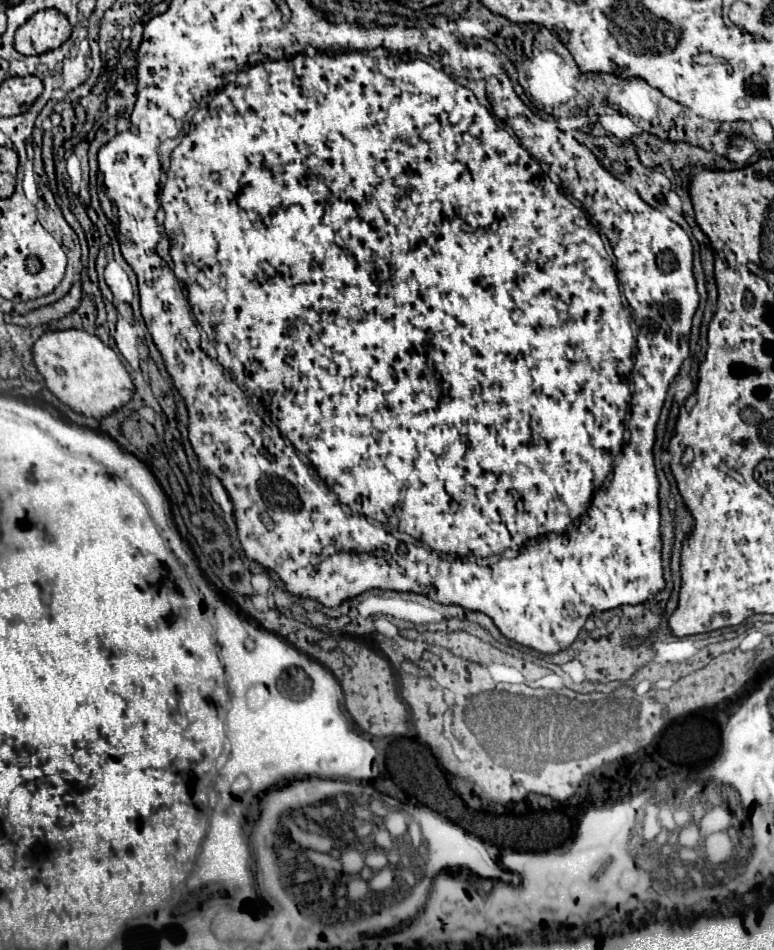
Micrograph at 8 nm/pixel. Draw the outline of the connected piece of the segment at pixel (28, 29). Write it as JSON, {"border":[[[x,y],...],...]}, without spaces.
{"border":[[[56,8],[36,12],[24,26],[16,30],[14,48],[24,56],[38,56],[60,48],[72,34],[68,18]]]}

